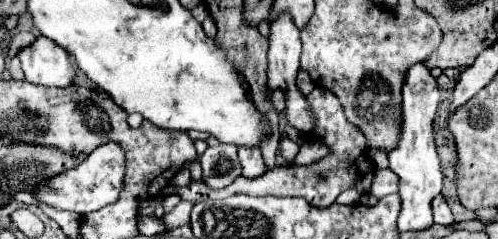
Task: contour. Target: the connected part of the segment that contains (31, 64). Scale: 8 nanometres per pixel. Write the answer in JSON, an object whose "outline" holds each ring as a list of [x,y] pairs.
{"outline":[[[38,37],[30,47],[18,53],[28,83],[46,87],[74,85],[74,65],[70,55],[46,37]]]}

